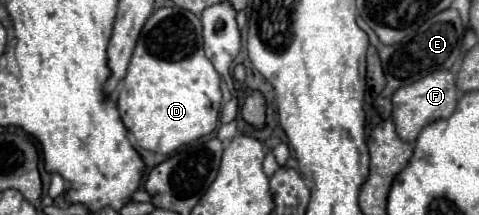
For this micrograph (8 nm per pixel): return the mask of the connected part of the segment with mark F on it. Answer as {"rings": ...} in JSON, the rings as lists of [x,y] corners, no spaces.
{"rings":[[[438,70],[438,72],[432,72],[424,78],[420,78],[418,82],[410,84],[410,86],[402,86],[394,92],[392,96],[392,102],[394,102],[394,112],[392,112],[392,118],[394,118],[394,124],[396,124],[396,132],[398,136],[408,142],[408,144],[414,144],[420,130],[440,118],[448,118],[454,108],[456,108],[456,82],[454,82],[454,76],[448,72],[448,70]]]}

